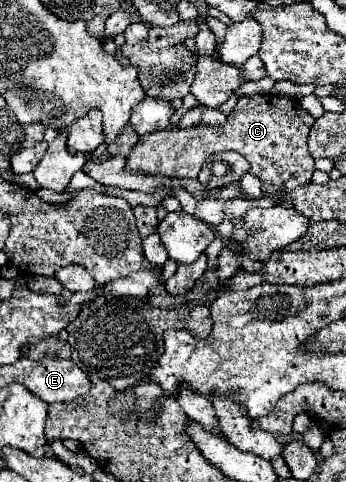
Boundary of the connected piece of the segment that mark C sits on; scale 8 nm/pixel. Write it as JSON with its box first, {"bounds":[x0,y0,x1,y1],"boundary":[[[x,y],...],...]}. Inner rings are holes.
{"bounds":[128,94,314,194],"boundary":[[[274,94],[242,96],[222,128],[170,128],[142,136],[128,156],[128,168],[170,178],[198,178],[198,172],[210,154],[234,150],[250,162],[250,174],[260,178],[268,194],[294,190],[296,186],[308,184],[314,174],[314,158],[306,144],[312,124],[314,118],[302,110],[300,102],[294,98],[280,98]]]}

